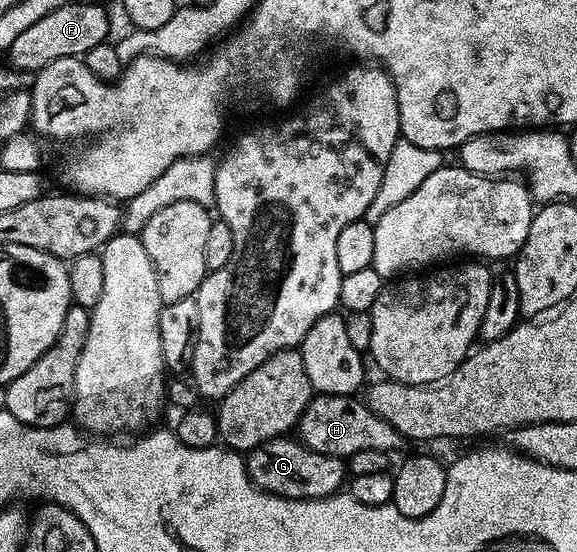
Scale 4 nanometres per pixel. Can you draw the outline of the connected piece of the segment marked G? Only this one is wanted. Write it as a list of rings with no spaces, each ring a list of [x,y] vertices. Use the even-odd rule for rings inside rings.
[[[296,438],[268,440],[251,448],[246,454],[246,467],[252,483],[261,492],[285,496],[288,500],[324,500],[337,495],[346,484],[346,464],[341,457],[318,454],[318,450],[310,450]]]

